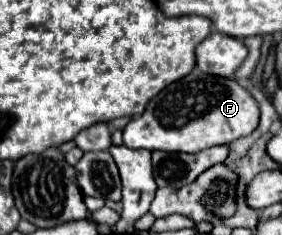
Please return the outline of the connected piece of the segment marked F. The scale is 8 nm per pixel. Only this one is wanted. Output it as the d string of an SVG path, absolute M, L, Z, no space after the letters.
M197 69L185 75L183 79L165 87L157 97L147 103L147 109L137 119L133 117L123 129L123 145L131 149L147 151L167 151L167 153L199 153L213 145L229 145L231 141L251 135L259 125L259 107L257 101L237 83L225 77L205 75Z

